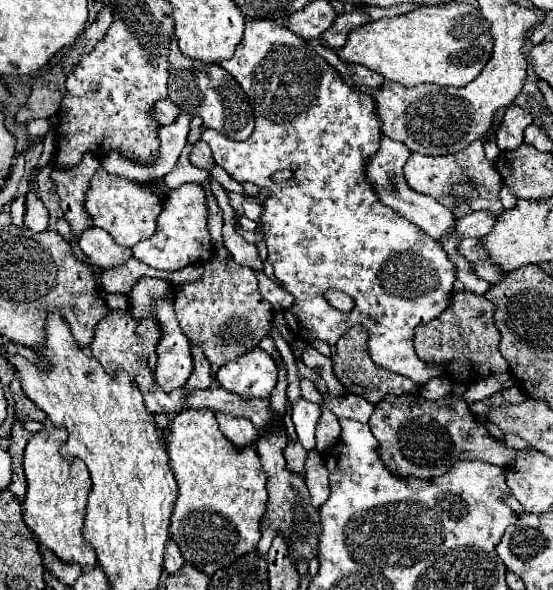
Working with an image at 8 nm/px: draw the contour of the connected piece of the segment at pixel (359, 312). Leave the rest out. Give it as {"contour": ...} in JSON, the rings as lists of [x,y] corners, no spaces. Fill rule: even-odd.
{"contour":[[[248,20],[248,22],[246,22],[246,30],[244,30],[244,38],[242,38],[242,40],[240,40],[240,44],[238,44],[238,46],[236,46],[236,52],[234,52],[234,56],[232,56],[232,58],[230,58],[230,60],[224,60],[224,62],[222,62],[222,64],[220,64],[220,66],[224,66],[224,70],[226,70],[226,72],[230,72],[230,74],[232,74],[232,76],[234,76],[234,78],[236,78],[236,80],[238,80],[238,84],[240,84],[240,86],[242,86],[242,90],[244,90],[244,92],[246,92],[246,96],[248,96],[248,98],[250,98],[250,104],[252,104],[252,108],[254,108],[254,116],[256,116],[256,128],[254,128],[254,132],[252,132],[252,136],[250,136],[250,138],[248,138],[248,140],[246,140],[246,142],[234,142],[234,140],[228,140],[228,138],[220,138],[220,134],[218,134],[218,132],[204,132],[204,140],[206,140],[206,144],[208,144],[208,146],[210,146],[210,150],[212,150],[212,156],[214,156],[214,160],[216,160],[216,164],[218,164],[218,166],[222,166],[222,168],[224,168],[224,170],[226,170],[226,172],[228,172],[228,174],[230,174],[230,176],[232,176],[232,178],[234,178],[234,180],[236,180],[236,182],[254,182],[254,184],[256,184],[256,186],[258,186],[258,188],[264,188],[264,190],[268,190],[268,192],[270,192],[270,196],[268,196],[268,198],[266,198],[266,204],[264,204],[264,206],[262,206],[262,216],[260,216],[260,228],[258,228],[258,230],[256,230],[256,231],[253,231],[253,232],[250,232],[250,231],[244,231],[244,230],[242,230],[242,228],[241,228],[241,226],[240,226],[240,224],[239,224],[239,222],[237,222],[237,223],[236,223],[236,230],[237,230],[237,232],[238,232],[238,233],[239,233],[239,234],[240,234],[240,235],[241,235],[241,236],[242,236],[242,237],[243,237],[243,238],[244,238],[244,239],[245,239],[245,240],[246,240],[246,241],[248,241],[248,242],[250,242],[250,243],[252,243],[252,244],[255,244],[255,245],[256,245],[256,244],[257,244],[257,243],[258,243],[258,242],[262,242],[262,240],[266,240],[266,246],[268,246],[268,262],[270,262],[270,264],[272,264],[272,268],[274,268],[274,278],[276,278],[276,280],[278,280],[278,282],[280,282],[280,288],[282,288],[282,290],[286,290],[286,292],[288,292],[288,294],[292,294],[292,296],[294,296],[294,304],[292,304],[292,306],[290,306],[290,308],[288,308],[288,310],[286,310],[286,311],[284,311],[284,318],[286,318],[286,324],[288,324],[288,328],[290,328],[290,330],[292,330],[292,329],[293,329],[293,330],[292,330],[292,332],[294,332],[294,334],[295,334],[295,336],[296,336],[296,337],[297,337],[297,338],[302,338],[302,337],[300,337],[300,336],[299,336],[299,335],[300,335],[300,333],[295,333],[295,331],[296,331],[296,329],[298,329],[298,330],[300,330],[300,332],[302,332],[302,336],[304,336],[304,338],[306,338],[306,342],[314,342],[314,340],[322,340],[322,342],[326,342],[326,344],[328,344],[328,346],[336,346],[336,342],[338,342],[338,340],[340,340],[340,336],[342,336],[342,334],[344,334],[344,332],[346,332],[346,330],[348,330],[348,328],[350,328],[350,326],[354,326],[354,324],[362,324],[362,326],[364,326],[364,328],[366,328],[366,330],[368,330],[368,334],[370,334],[370,342],[368,342],[368,350],[370,350],[370,354],[372,354],[372,360],[374,360],[374,362],[376,362],[376,364],[378,364],[378,366],[382,366],[382,368],[386,368],[386,370],[390,370],[390,372],[396,372],[396,374],[402,374],[402,376],[406,376],[406,378],[410,378],[410,380],[414,380],[414,382],[415,382],[415,383],[416,383],[416,384],[417,384],[417,385],[424,385],[424,384],[426,384],[426,382],[428,382],[428,380],[430,380],[430,378],[438,378],[438,376],[442,376],[442,368],[430,368],[430,366],[426,366],[426,364],[424,364],[424,362],[422,362],[422,360],[418,360],[418,356],[416,356],[416,352],[414,352],[414,346],[412,346],[412,338],[414,338],[414,328],[416,328],[416,326],[418,326],[418,324],[426,324],[426,322],[430,322],[430,320],[434,320],[434,318],[436,318],[436,316],[438,316],[438,314],[440,314],[440,312],[442,312],[442,310],[444,310],[444,308],[446,308],[446,306],[448,306],[448,298],[450,298],[450,292],[452,292],[452,282],[454,282],[454,278],[456,278],[456,270],[454,270],[454,264],[452,264],[452,262],[450,262],[450,260],[448,260],[448,256],[446,256],[446,254],[444,254],[444,250],[442,250],[442,246],[440,246],[440,244],[438,244],[438,242],[436,242],[436,240],[434,240],[434,238],[430,238],[430,236],[428,236],[428,234],[422,234],[422,230],[418,230],[418,228],[416,228],[416,226],[414,226],[414,224],[410,224],[410,222],[406,222],[406,220],[404,220],[404,218],[402,218],[402,216],[398,216],[398,214],[394,214],[394,212],[392,212],[392,210],[390,210],[390,208],[388,208],[388,206],[382,206],[382,204],[380,204],[380,202],[378,202],[378,200],[376,200],[376,196],[374,196],[374,192],[372,192],[372,190],[370,190],[370,184],[366,184],[366,176],[364,176],[364,160],[366,160],[366,158],[368,158],[368,156],[372,156],[372,154],[376,154],[376,152],[378,152],[378,148],[380,148],[380,122],[378,122],[378,116],[376,116],[376,112],[374,112],[374,100],[372,100],[372,98],[370,98],[370,96],[368,96],[368,94],[364,94],[364,92],[362,92],[362,90],[360,90],[360,88],[356,88],[356,86],[350,86],[350,84],[346,84],[346,82],[344,82],[344,80],[342,80],[342,76],[340,76],[340,74],[338,74],[338,72],[336,72],[336,70],[334,70],[334,68],[332,68],[332,66],[330,66],[330,64],[328,64],[328,62],[326,62],[326,60],[324,60],[324,58],[322,58],[322,56],[318,56],[318,54],[316,54],[316,52],[314,52],[314,50],[312,50],[312,46],[310,46],[310,44],[306,44],[306,40],[302,40],[302,38],[298,38],[298,36],[296,36],[296,34],[292,34],[292,32],[290,32],[290,30],[288,30],[288,28],[284,28],[284,26],[276,26],[276,24],[274,24],[274,22],[254,22],[254,20]],[[284,168],[288,168],[288,170],[292,170],[292,174],[294,174],[294,176],[292,176],[292,178],[290,178],[290,180],[288,180],[288,182],[282,182],[282,184],[276,184],[276,182],[270,182],[270,174],[272,174],[272,172],[276,172],[276,170],[284,170]],[[326,290],[340,290],[340,292],[344,292],[344,294],[348,294],[348,296],[350,296],[350,298],[352,298],[352,300],[354,300],[354,308],[352,308],[352,310],[350,310],[350,312],[348,312],[348,314],[344,314],[344,312],[340,312],[340,310],[338,310],[338,308],[334,308],[334,306],[330,306],[330,304],[328,304],[328,300],[326,300],[326,298],[324,298],[324,292],[326,292]]]}

